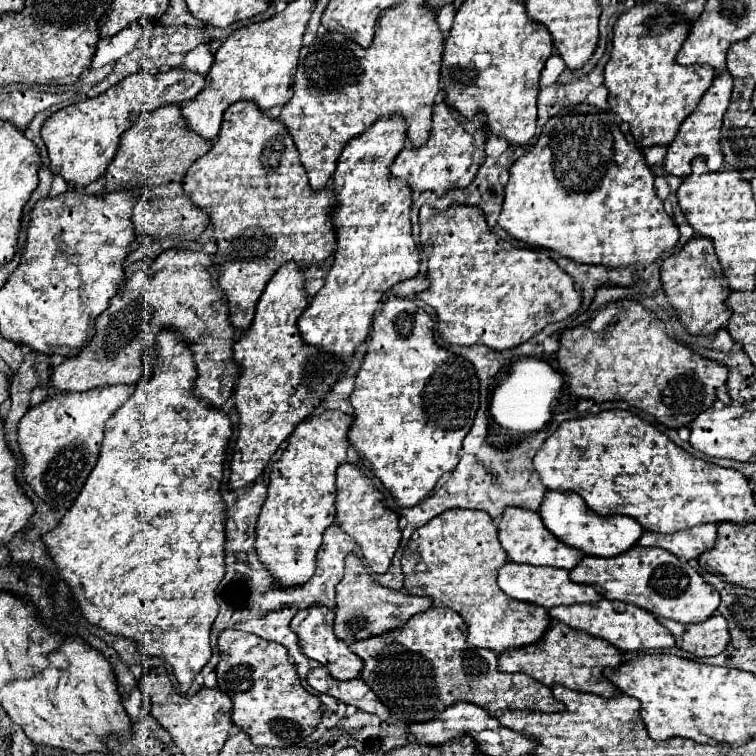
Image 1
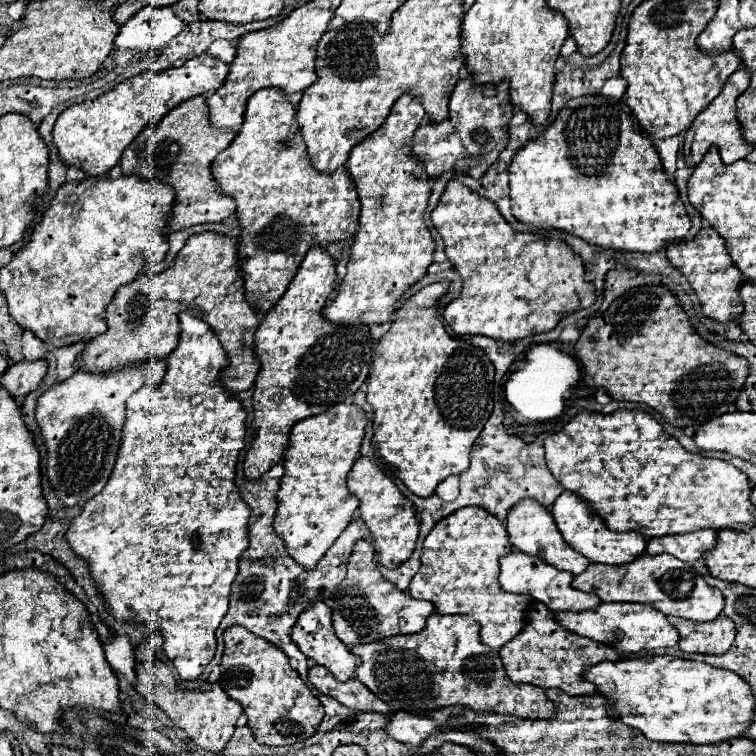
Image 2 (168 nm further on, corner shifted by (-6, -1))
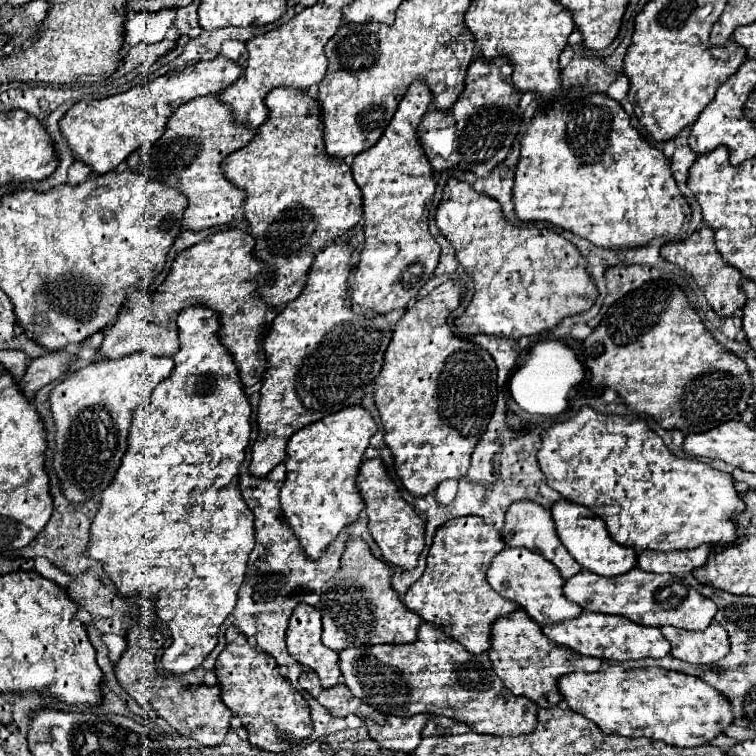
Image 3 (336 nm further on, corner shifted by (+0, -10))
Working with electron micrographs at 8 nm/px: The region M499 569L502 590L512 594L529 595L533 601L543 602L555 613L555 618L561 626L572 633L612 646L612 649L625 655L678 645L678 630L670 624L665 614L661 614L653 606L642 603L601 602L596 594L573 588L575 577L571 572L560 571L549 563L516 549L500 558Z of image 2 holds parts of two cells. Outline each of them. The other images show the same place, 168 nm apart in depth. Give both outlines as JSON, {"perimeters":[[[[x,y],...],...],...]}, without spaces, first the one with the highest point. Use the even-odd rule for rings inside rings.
{"perimeters":[[[[516,549],[500,558],[499,569],[499,583],[502,590],[512,594],[529,595],[533,601],[543,602],[554,613],[561,611],[581,612],[596,608],[598,604],[601,604],[596,594],[582,592],[582,590],[572,587],[575,577],[571,572],[560,571],[549,563],[524,554],[524,552],[516,551]]],[[[601,602],[596,608],[590,610],[556,612],[555,618],[566,630],[612,646],[612,649],[623,652],[625,655],[639,653],[641,650],[677,646],[679,641],[678,630],[670,624],[665,614],[661,614],[659,610],[648,604]]]]}

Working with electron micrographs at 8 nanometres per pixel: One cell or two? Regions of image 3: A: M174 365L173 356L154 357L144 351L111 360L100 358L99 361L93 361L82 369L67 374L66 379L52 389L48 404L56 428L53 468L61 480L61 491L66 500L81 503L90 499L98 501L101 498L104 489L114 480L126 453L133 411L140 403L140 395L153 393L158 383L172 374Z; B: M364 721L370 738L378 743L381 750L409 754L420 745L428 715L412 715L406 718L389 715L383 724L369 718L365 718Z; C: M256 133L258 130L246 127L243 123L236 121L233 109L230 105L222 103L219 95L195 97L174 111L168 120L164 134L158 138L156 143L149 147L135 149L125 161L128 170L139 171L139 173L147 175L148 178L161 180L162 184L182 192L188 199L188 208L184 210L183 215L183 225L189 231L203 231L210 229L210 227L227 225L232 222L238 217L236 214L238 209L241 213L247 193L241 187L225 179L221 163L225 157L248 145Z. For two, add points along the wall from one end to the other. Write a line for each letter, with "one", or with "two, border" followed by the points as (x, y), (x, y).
A: one
B: one
C: one

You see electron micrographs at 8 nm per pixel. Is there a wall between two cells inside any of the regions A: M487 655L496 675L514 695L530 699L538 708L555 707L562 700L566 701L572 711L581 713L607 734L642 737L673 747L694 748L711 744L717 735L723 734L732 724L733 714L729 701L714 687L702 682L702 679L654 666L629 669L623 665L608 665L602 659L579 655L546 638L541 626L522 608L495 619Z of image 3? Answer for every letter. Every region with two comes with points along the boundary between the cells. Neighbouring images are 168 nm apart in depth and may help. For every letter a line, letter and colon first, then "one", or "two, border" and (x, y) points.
A: two, border (604, 662), (593, 672), (582, 670), (564, 674), (557, 681), (557, 690), (563, 699)

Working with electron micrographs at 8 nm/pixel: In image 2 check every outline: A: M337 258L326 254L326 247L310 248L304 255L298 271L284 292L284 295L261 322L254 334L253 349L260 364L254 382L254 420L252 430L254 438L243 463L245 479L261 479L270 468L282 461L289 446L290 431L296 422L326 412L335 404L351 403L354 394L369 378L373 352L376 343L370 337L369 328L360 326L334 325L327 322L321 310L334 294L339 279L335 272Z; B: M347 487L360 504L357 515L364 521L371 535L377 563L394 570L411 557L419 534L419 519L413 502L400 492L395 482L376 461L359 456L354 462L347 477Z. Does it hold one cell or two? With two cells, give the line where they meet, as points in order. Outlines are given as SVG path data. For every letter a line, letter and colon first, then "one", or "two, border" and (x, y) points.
A: one
B: one

